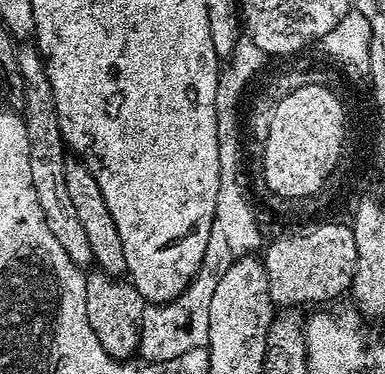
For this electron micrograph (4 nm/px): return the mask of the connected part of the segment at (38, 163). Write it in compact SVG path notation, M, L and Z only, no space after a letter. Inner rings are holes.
M24 42L18 47L18 70L22 70L22 94L24 107L22 115L26 122L26 134L30 141L30 175L34 182L34 194L38 194L38 206L42 206L42 218L54 233L70 262L81 266L93 263L90 241L86 238L82 221L74 211L66 187L66 145L62 138L58 106L54 106L54 90L50 90L50 78L46 74L44 57L31 43Z

